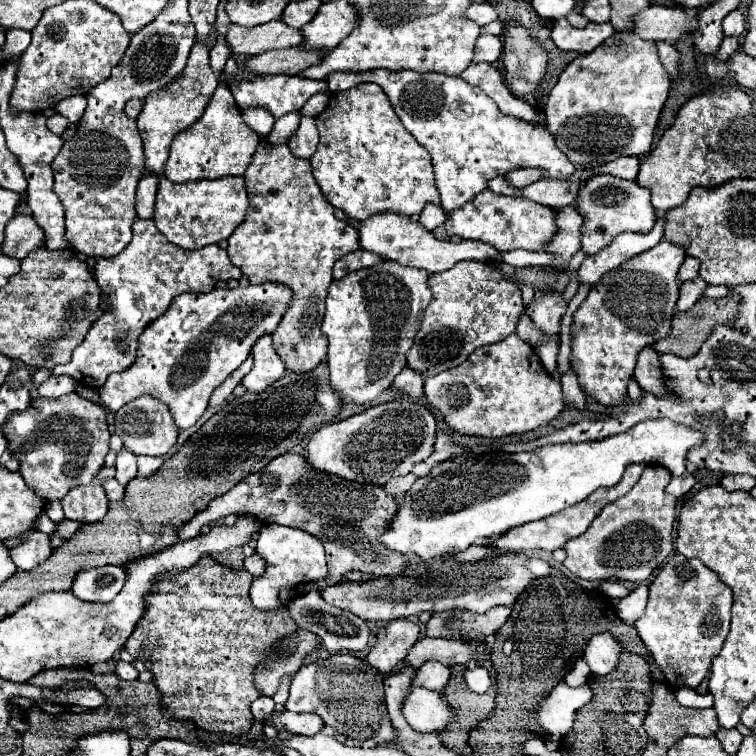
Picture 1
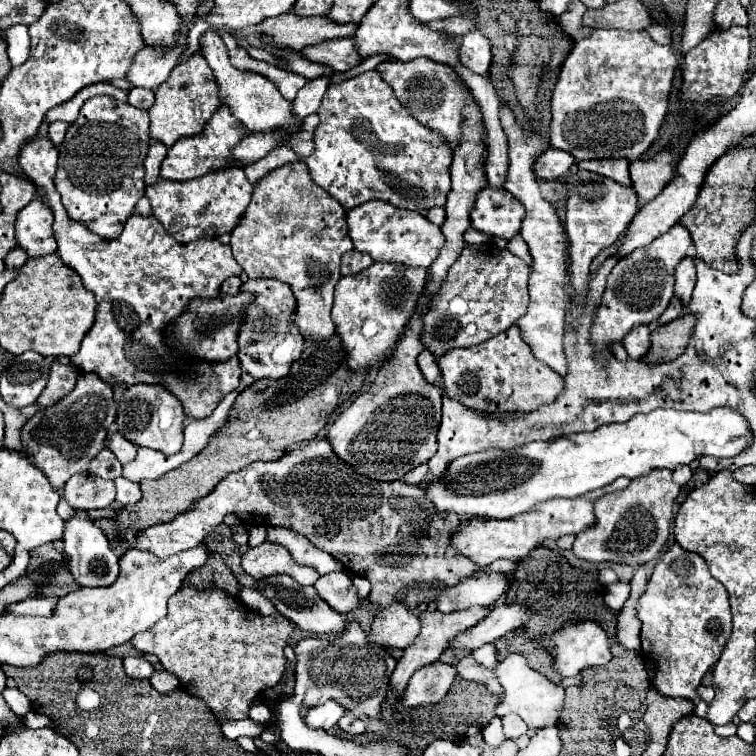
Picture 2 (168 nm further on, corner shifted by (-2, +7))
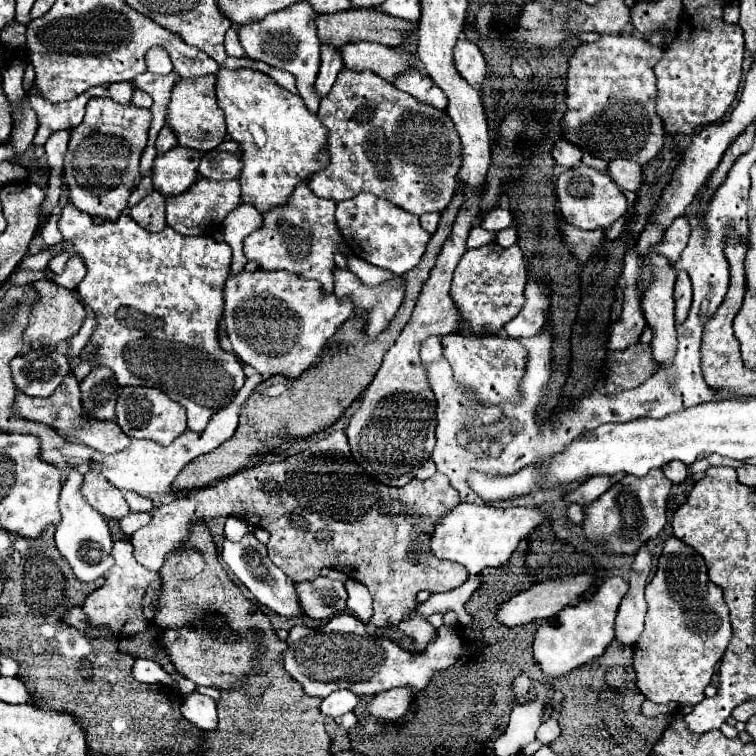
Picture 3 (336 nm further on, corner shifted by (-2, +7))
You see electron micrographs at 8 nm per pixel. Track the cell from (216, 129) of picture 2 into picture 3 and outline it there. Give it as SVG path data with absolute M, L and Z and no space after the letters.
M176 145L168 153L154 159L152 181L154 189L162 195L186 191L198 177L198 163L202 153Z

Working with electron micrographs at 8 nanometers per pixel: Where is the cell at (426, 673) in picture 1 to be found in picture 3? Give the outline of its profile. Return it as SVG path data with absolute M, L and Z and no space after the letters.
M398 687L398 689L388 689L384 693L378 693L370 699L366 705L366 711L374 717L382 719L398 719L402 717L410 703L412 703L412 687Z

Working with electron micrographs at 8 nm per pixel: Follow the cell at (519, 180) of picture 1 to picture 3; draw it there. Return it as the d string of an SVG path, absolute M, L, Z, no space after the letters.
M562 139L554 145L552 149L552 157L554 161L560 165L560 167L574 167L580 163L580 157L582 157L582 151L576 147L576 145L570 145L570 141Z

